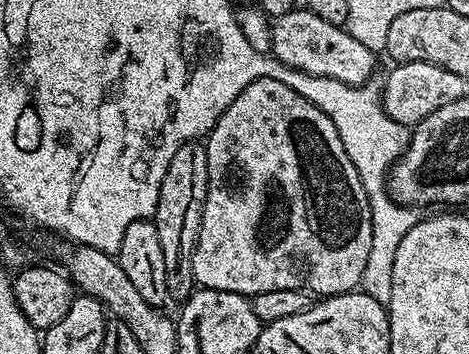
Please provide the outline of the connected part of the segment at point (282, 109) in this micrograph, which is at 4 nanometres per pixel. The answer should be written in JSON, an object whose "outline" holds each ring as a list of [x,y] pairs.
{"outline":[[[263,77],[259,81],[251,81],[235,101],[219,117],[203,146],[207,153],[207,197],[205,208],[201,214],[201,228],[193,254],[193,272],[198,288],[210,287],[220,291],[239,293],[252,297],[259,293],[267,293],[271,289],[295,289],[307,291],[317,297],[342,295],[358,286],[363,277],[363,265],[367,265],[367,253],[371,253],[371,209],[369,198],[363,189],[363,181],[359,181],[359,173],[355,173],[355,165],[351,165],[351,157],[347,157],[347,149],[343,149],[343,141],[339,141],[339,133],[335,133],[335,125],[315,104],[307,101],[295,89],[283,85],[281,79]]]}

